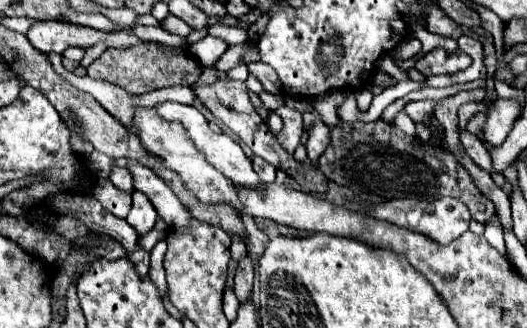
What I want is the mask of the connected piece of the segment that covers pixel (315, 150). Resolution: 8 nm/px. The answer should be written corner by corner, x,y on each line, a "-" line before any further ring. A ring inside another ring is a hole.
314,121
310,127
310,135
306,141
306,151
308,151
308,159
312,163
316,163
320,159
320,155
326,151
326,145
330,141
330,129
322,123
322,121

